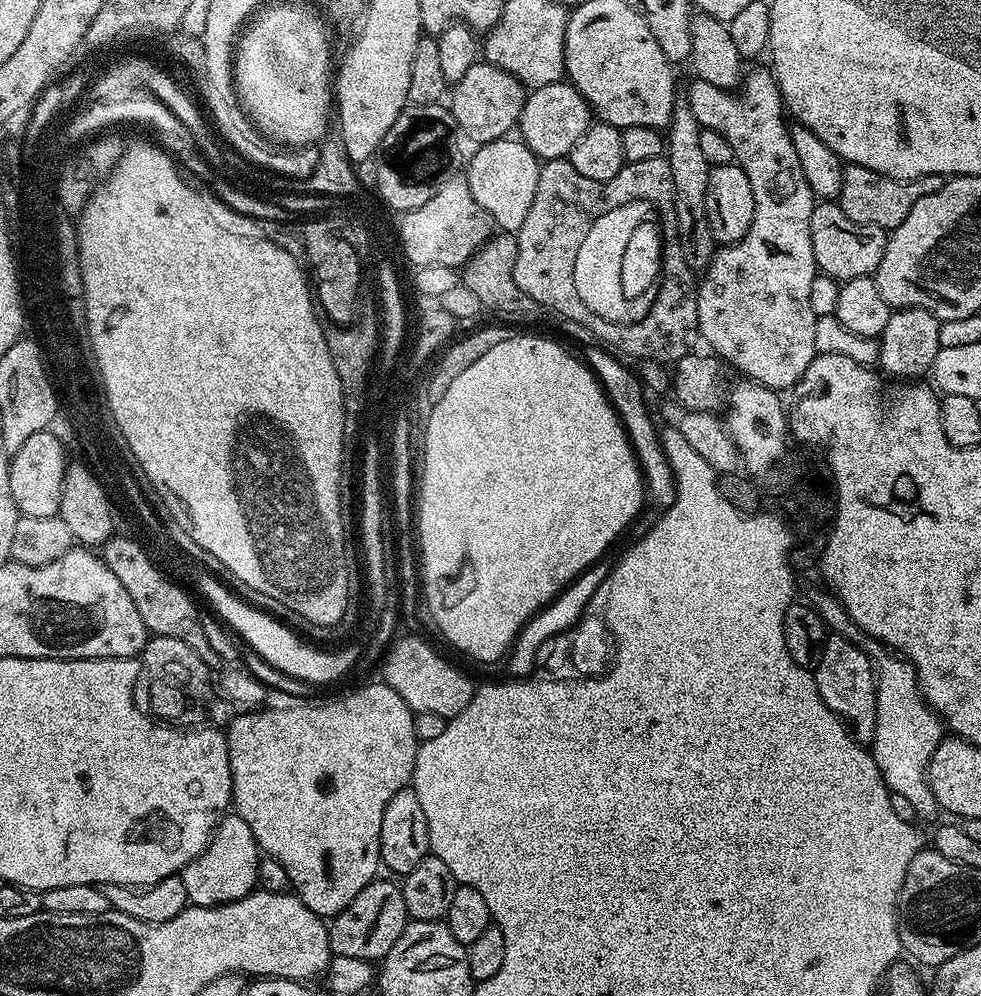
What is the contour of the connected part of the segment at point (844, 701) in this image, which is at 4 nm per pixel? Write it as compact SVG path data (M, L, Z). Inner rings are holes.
M829 635L824 642L822 658L816 663L814 675L822 702L826 702L829 710L844 724L849 736L862 745L871 745L878 722L878 706L874 665L867 654L846 638Z

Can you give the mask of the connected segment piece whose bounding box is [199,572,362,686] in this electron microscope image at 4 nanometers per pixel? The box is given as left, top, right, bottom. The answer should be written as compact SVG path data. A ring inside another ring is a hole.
M206 572L199 573L201 574L199 585L205 585L204 590L206 592L204 596L212 603L213 610L211 609L211 611L221 621L231 627L261 658L268 662L270 666L276 667L278 671L284 671L294 678L308 680L315 686L321 686L321 684L328 684L331 680L338 679L339 676L346 675L355 666L356 660L358 664L358 661L361 659L362 648L348 648L348 650L344 650L340 654L320 654L320 652L316 652L312 648L308 650L292 634L288 634L282 626L278 626L276 622L268 620L266 616L262 616L262 614L242 606L240 602L236 602L214 580L206 581L206 577L210 576L210 574L206 574ZM234 602L236 602L236 606L234 606Z

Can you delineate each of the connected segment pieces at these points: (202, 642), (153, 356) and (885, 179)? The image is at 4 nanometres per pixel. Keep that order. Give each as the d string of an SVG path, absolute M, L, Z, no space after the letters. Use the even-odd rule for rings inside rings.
M120 534L113 535L110 540L103 544L102 559L107 568L114 570L114 578L118 578L118 582L122 582L122 586L126 586L126 594L130 594L130 598L134 601L134 606L137 608L138 614L142 614L142 622L147 626L152 636L178 638L178 642L186 642L186 646L190 646L202 659L209 662L217 659L214 650L210 648L206 634L203 633L201 610L196 609L195 602L183 592L182 589L184 588L175 579L165 575L161 565L145 552L137 539L128 534L126 536L120 536Z
M140 140L137 144L132 142L127 145L123 155L123 167L115 169L111 178L104 179L105 185L98 186L87 197L84 207L75 221L80 272L84 287L83 299L86 322L88 323L88 342L92 347L94 367L100 371L107 406L112 411L114 422L117 423L118 429L122 432L122 437L126 438L126 442L130 444L134 458L145 471L145 481L149 485L152 483L160 491L166 512L176 512L176 516L180 516L180 524L188 524L188 532L192 532L192 536L196 536L196 540L200 540L200 544L204 544L204 548L212 548L212 552L216 552L216 556L220 556L220 560L224 560L224 564L228 564L228 568L236 568L236 572L240 572L240 576L244 576L244 580L248 580L248 584L256 584L256 588L264 588L264 592L272 592L272 596L280 596L280 600L284 600L284 604L292 604L292 608L296 608L296 612L304 612L304 616L310 617L311 621L316 622L318 626L339 624L345 619L344 611L348 608L348 560L344 557L346 527L342 522L342 506L339 505L339 484L342 482L343 466L346 463L343 458L346 417L344 415L342 382L338 382L338 370L334 370L334 362L330 362L330 350L326 346L324 326L318 315L317 305L314 303L314 292L310 287L309 277L306 275L301 261L289 253L283 243L275 244L259 228L261 225L255 219L236 212L231 203L229 205L223 204L218 197L211 196L208 192L199 192L194 185L187 184L183 180L185 177L176 161L159 144L145 140Z
M845 164L842 174L842 190L838 197L840 208L853 222L863 222L865 226L878 226L885 230L897 228L910 214L914 202L926 194L934 194L943 186L943 176L923 176L917 180L895 180L889 176L878 174L874 170L866 170L866 166Z

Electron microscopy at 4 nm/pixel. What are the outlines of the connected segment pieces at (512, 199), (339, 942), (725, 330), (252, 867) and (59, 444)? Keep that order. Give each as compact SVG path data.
M519 138L481 144L475 151L466 160L466 179L474 202L478 202L478 206L482 206L486 214L490 214L493 225L499 231L513 234L519 232L522 222L526 222L530 202L534 202L534 190L538 190L541 161L536 159L536 155Z
M395 879L392 880L371 880L358 894L358 898L354 898L350 906L346 906L346 910L331 917L328 941L333 956L379 962L386 954L390 954L390 946L394 946L394 942L402 938L404 928L410 923L406 898L402 898L402 887Z
M752 72L743 77L742 83L738 90L729 90L719 88L705 80L693 79L692 85L688 88L686 99L690 110L694 110L694 118L698 119L701 128L712 129L722 134L729 142L733 157L738 161L741 168L746 170L746 178L750 178L750 190L754 190L754 222L750 226L750 230L741 240L733 244L726 244L717 247L713 251L712 259L708 261L708 267L703 269L702 275L698 280L696 290L696 301L698 302L698 330L700 331L700 340L708 343L713 353L721 361L727 365L733 364L743 377L766 386L773 390L781 390L780 388L795 389L796 383L802 378L802 374L806 374L806 366L810 366L810 362L818 355L815 348L814 334L817 317L814 310L810 310L810 286L814 283L814 278L818 274L816 263L814 262L814 246L810 246L810 214L814 197L810 186L806 182L806 177L802 174L802 166L798 162L798 153L794 151L794 142L792 141L792 133L789 125L784 125L786 121L786 109L784 100L780 97L780 88L776 84L775 76L760 72Z
M226 814L216 826L208 845L179 872L180 884L186 886L186 898L191 906L222 906L246 898L257 891L258 866L262 859L250 826L235 814Z
M45 430L22 442L22 450L11 457L8 465L10 494L14 494L16 508L22 516L46 518L60 510L60 498L66 489L64 444L57 433Z

